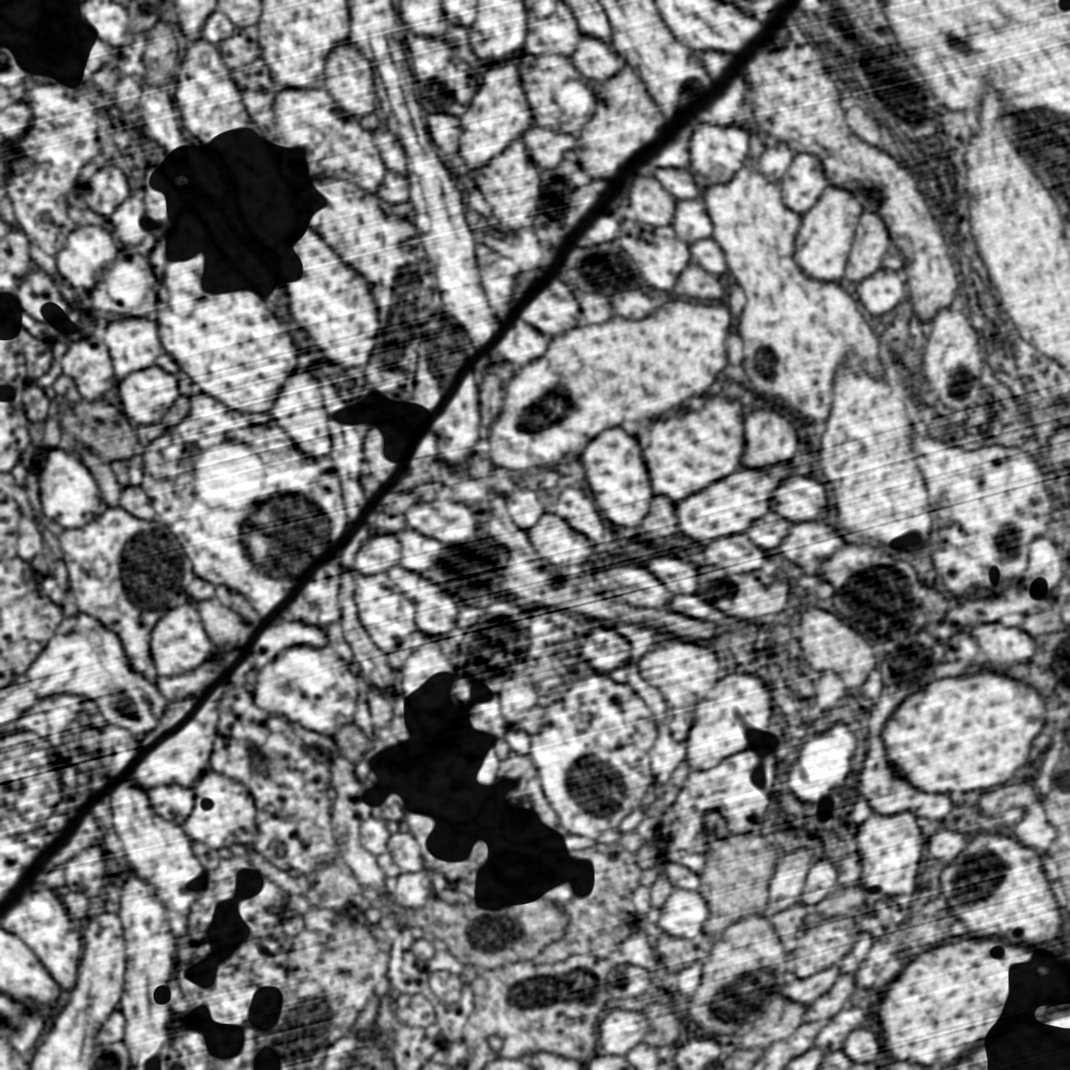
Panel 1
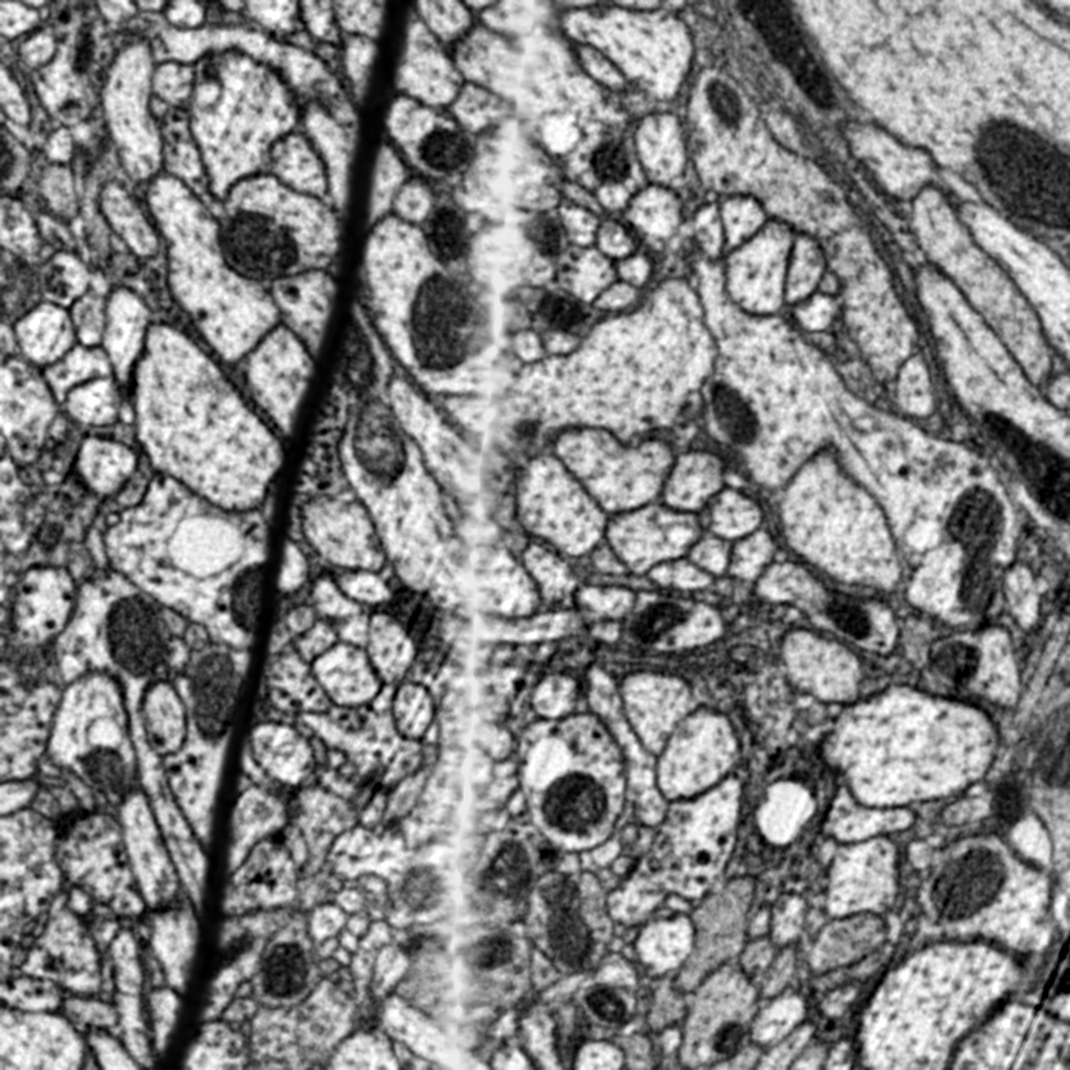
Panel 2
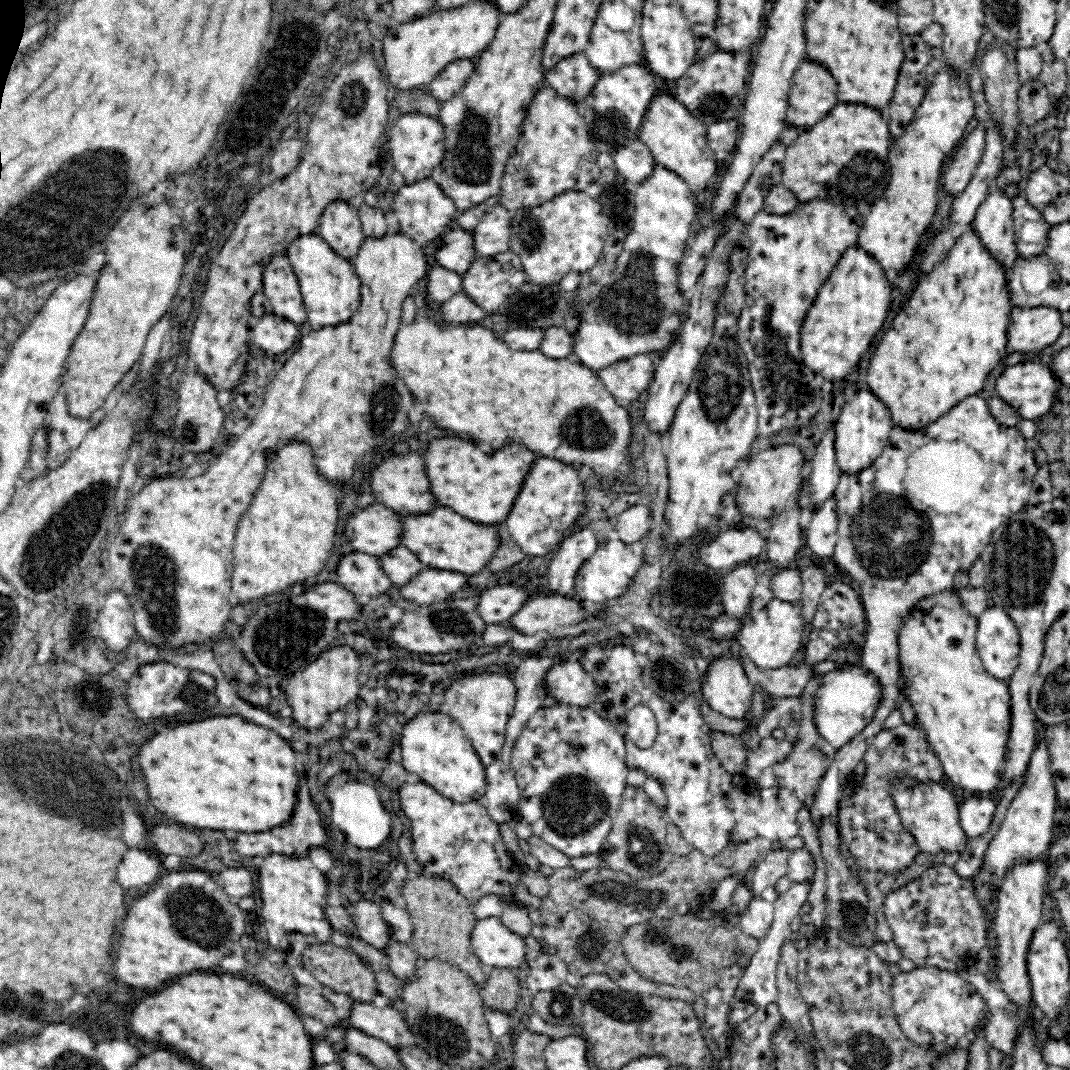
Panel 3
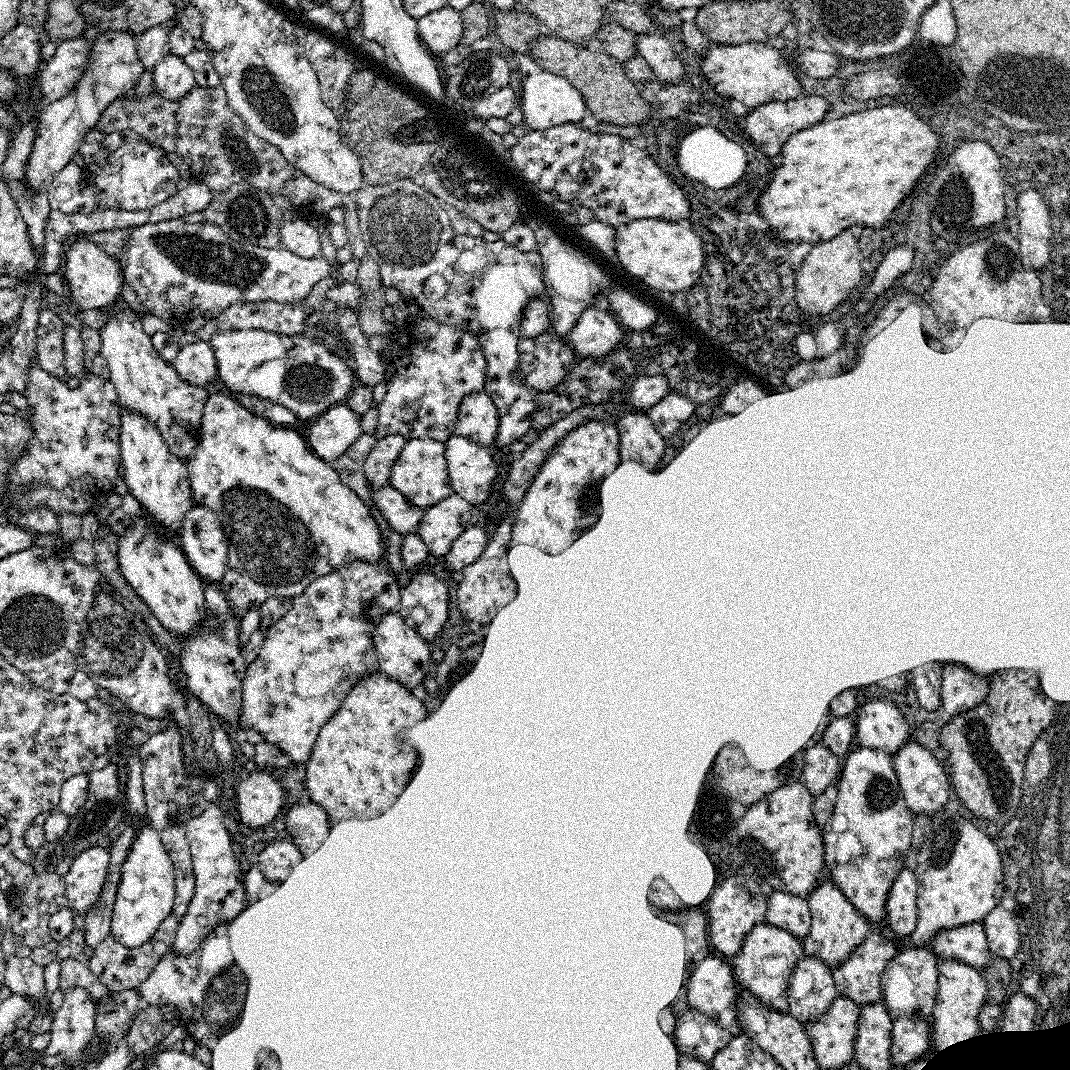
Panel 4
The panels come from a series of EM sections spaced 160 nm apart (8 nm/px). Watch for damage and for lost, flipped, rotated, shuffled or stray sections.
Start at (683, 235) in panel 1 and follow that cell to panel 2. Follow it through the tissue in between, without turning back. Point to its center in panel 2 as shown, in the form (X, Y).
(616, 242)

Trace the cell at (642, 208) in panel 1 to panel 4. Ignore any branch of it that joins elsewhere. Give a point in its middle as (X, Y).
(821, 768)

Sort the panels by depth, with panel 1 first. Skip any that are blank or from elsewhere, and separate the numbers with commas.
1, 3, 2, 4

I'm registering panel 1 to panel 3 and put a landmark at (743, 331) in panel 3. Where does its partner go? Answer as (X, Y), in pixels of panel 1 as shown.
(427, 326)

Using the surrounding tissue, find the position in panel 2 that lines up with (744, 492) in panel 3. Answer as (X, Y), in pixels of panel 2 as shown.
(364, 532)

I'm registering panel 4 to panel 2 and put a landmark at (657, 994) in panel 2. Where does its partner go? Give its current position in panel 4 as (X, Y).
(532, 62)

